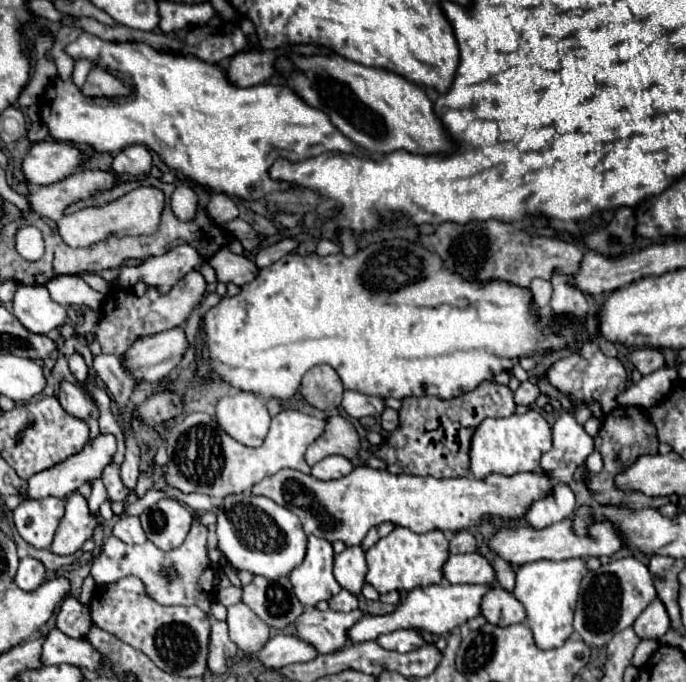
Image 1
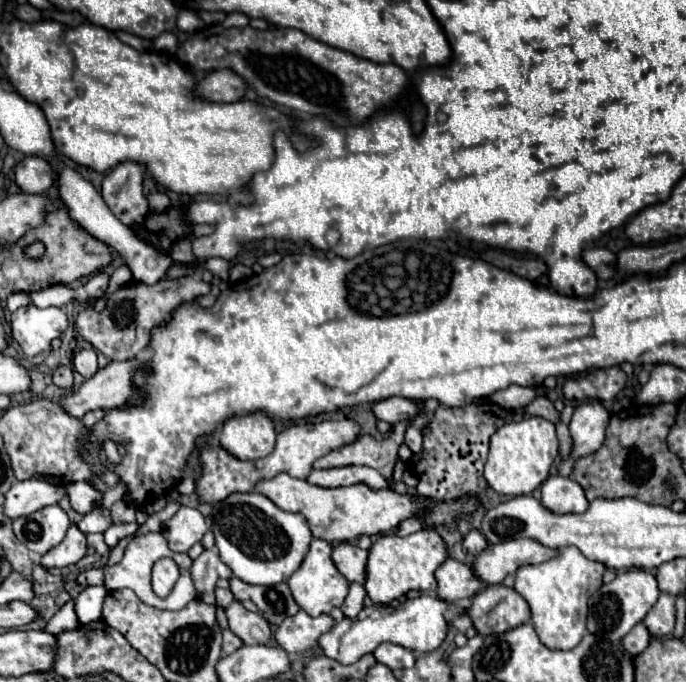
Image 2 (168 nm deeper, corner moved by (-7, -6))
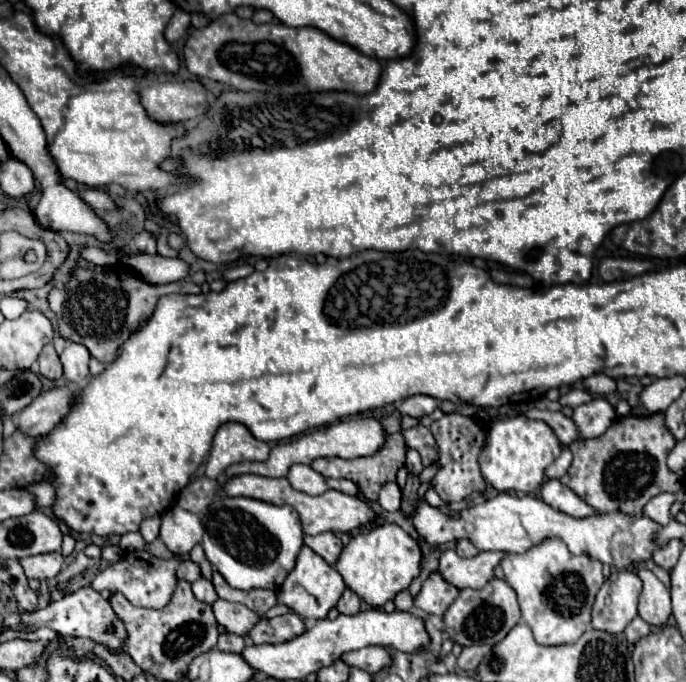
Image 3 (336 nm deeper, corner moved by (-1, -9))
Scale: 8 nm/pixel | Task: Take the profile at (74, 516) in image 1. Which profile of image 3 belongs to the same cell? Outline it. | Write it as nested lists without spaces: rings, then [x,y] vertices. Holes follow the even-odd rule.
[[[60,552],[20,558],[20,566],[24,568],[26,578],[36,578],[36,580],[54,578],[60,572],[62,564],[64,564],[64,558],[62,558]]]

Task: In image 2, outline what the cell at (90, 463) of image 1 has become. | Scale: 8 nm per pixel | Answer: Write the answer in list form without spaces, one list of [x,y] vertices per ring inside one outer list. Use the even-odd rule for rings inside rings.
[[[26,479],[16,481],[10,491],[4,495],[4,511],[10,519],[30,515],[42,507],[56,505],[60,499],[64,499],[66,487],[50,483],[46,479]]]

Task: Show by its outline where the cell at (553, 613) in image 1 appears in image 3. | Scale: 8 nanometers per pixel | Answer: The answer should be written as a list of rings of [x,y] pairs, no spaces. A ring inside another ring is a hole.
[[[546,538],[540,544],[532,546],[530,550],[522,552],[522,554],[506,554],[502,558],[500,566],[504,570],[506,582],[518,594],[518,604],[520,604],[520,610],[522,610],[522,618],[532,628],[538,644],[544,644],[544,646],[572,644],[584,634],[584,630],[590,628],[592,604],[594,604],[594,598],[596,598],[600,586],[604,584],[602,562],[600,560],[596,560],[588,554],[574,556],[560,538]]]

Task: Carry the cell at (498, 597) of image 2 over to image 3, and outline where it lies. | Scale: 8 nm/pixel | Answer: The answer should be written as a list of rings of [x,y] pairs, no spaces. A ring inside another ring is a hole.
[[[492,578],[482,590],[464,588],[460,590],[458,598],[448,606],[444,612],[444,630],[448,632],[450,640],[460,646],[472,644],[498,644],[520,620],[520,606],[516,602],[516,592],[508,586],[506,580]]]

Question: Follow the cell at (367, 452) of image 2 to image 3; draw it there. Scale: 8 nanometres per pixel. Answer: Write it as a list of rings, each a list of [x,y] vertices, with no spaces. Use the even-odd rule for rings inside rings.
[[[398,432],[398,434],[388,434],[386,436],[386,446],[378,454],[374,454],[374,456],[354,458],[354,460],[344,460],[344,458],[316,458],[312,462],[312,468],[316,472],[320,472],[322,476],[326,476],[326,478],[346,478],[346,480],[352,480],[360,488],[364,500],[366,502],[374,502],[374,500],[378,500],[380,488],[386,482],[394,482],[396,480],[396,472],[406,462],[406,452],[408,452],[408,446],[404,442],[404,436]]]

